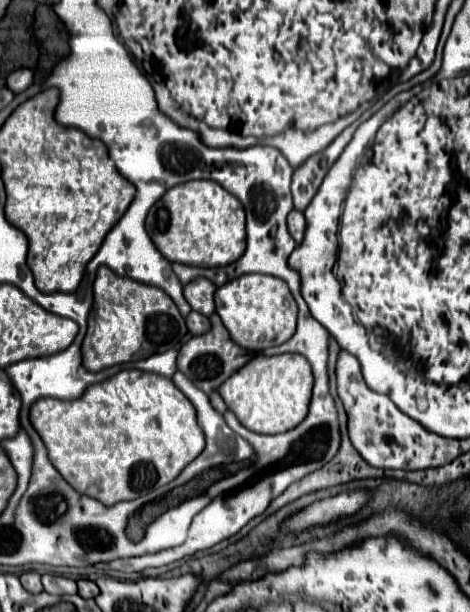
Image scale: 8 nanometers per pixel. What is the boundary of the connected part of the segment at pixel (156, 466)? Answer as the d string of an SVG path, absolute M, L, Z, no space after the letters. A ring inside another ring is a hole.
M137 369L121 371L111 379L91 385L79 399L39 399L31 407L31 423L47 445L51 463L79 493L103 505L137 499L141 491L163 487L173 481L205 449L205 435L197 423L193 403L175 387L169 377Z

